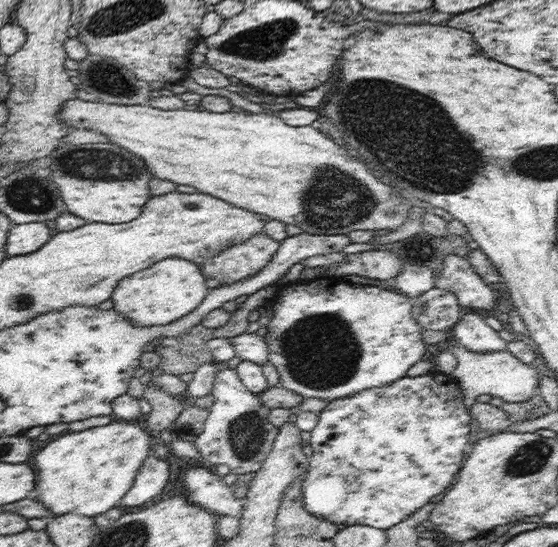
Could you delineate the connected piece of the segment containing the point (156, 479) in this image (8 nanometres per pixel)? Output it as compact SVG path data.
M149 452L149 458L145 458L145 462L141 464L139 472L135 477L133 486L128 494L121 500L124 507L135 506L143 508L145 502L149 502L153 496L157 496L169 478L169 464L161 458L155 456L155 452Z

